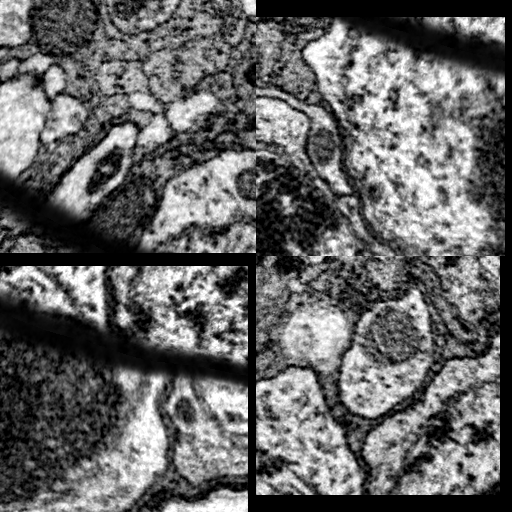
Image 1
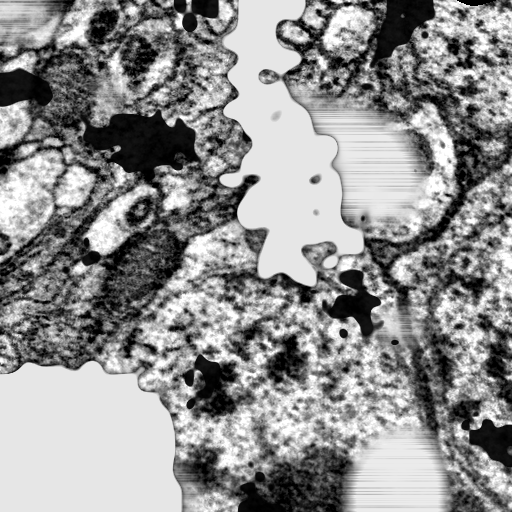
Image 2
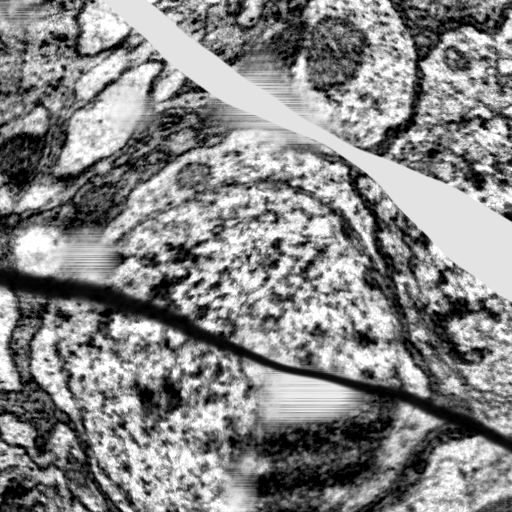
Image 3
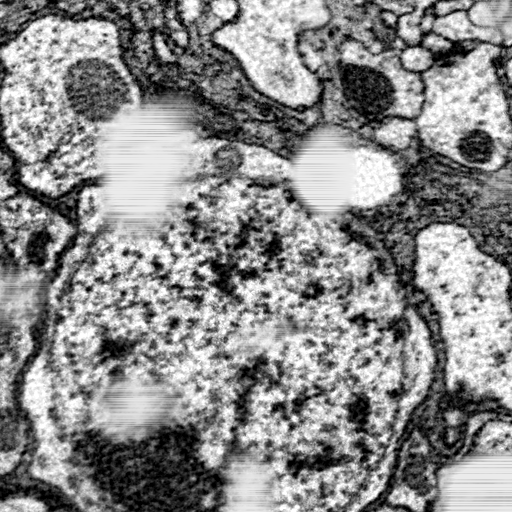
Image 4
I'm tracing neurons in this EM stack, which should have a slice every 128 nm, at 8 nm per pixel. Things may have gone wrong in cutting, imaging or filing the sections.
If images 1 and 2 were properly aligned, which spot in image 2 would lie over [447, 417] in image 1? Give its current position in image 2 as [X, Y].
[472, 239]

